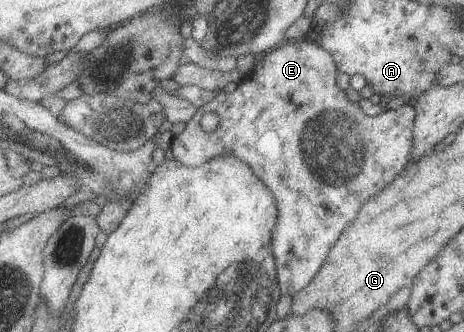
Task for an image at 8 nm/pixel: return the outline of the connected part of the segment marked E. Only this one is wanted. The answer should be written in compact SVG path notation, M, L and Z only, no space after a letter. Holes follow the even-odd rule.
M288 40L262 54L259 57L258 64L248 74L243 76L243 79L236 86L232 93L224 93L219 91L217 95L212 97L209 102L206 102L202 106L196 109L196 112L192 115L192 118L187 122L187 127L179 134L172 136L171 152L173 158L176 158L178 162L186 164L186 166L196 167L202 163L208 162L216 158L216 156L222 156L222 154L232 154L234 158L238 158L240 162L246 162L250 166L252 172L256 172L256 178L270 190L274 202L276 202L276 210L278 210L278 216L276 216L276 224L272 228L272 234L270 234L270 252L274 256L274 264L276 264L277 282L280 288L280 294L285 296L291 296L295 292L302 290L306 286L318 269L322 266L330 248L334 246L334 242L342 230L346 228L348 222L352 222L360 210L360 206L370 200L372 196L376 196L378 192L382 192L384 186L388 186L396 175L406 166L408 160L410 160L410 148L412 148L412 130L413 122L415 118L415 110L411 104L402 105L396 109L390 109L388 111L381 112L380 114L370 117L364 114L359 104L356 102L350 102L348 96L344 94L344 91L340 90L334 82L334 76L337 74L337 68L334 64L334 60L330 53L326 52L324 48L316 46L313 43L300 40ZM204 112L216 112L220 116L220 124L214 132L202 132L198 120Z

